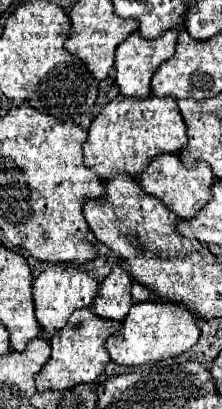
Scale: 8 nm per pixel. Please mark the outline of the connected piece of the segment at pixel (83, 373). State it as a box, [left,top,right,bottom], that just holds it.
[36,306,122,392]

